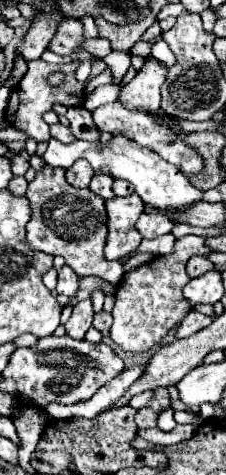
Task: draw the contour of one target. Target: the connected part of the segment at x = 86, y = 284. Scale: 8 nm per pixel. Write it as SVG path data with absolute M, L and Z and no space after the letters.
M81 277L81 289L79 289L79 293L77 293L75 299L69 299L69 303L71 303L71 305L77 305L77 301L91 297L91 293L93 293L95 289L103 289L105 295L107 295L107 293L109 293L109 295L115 295L117 285L111 285L111 283L107 283L107 281L101 281L99 277Z

